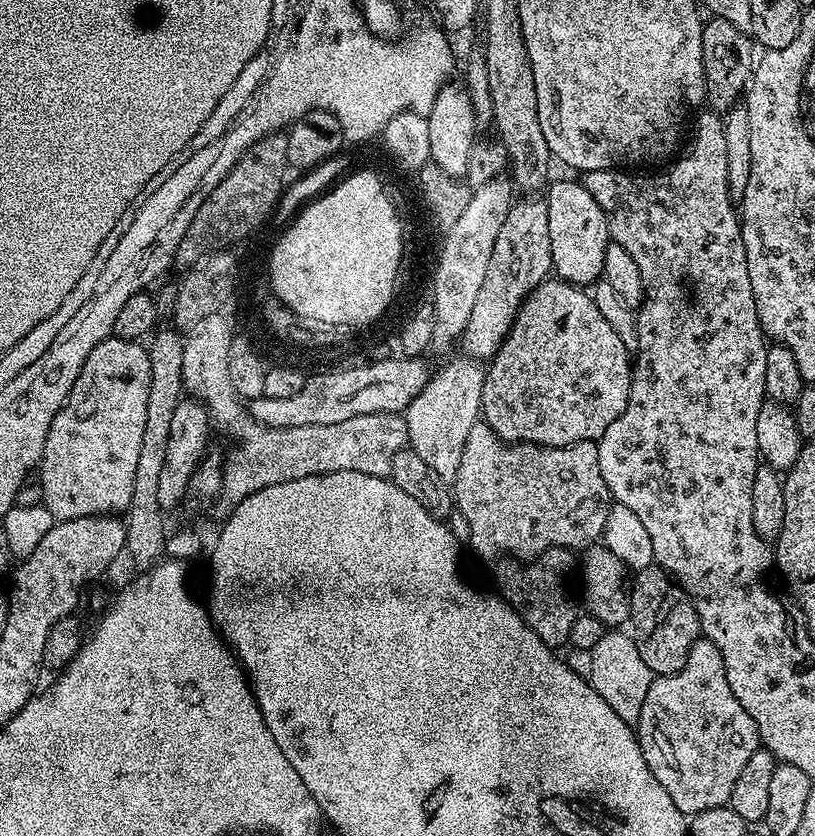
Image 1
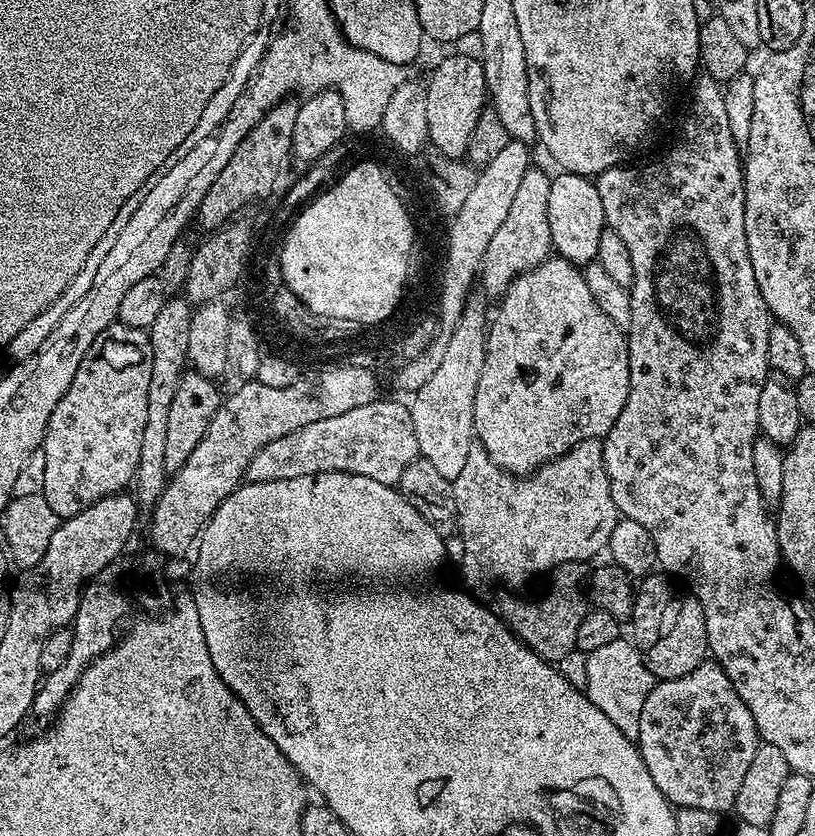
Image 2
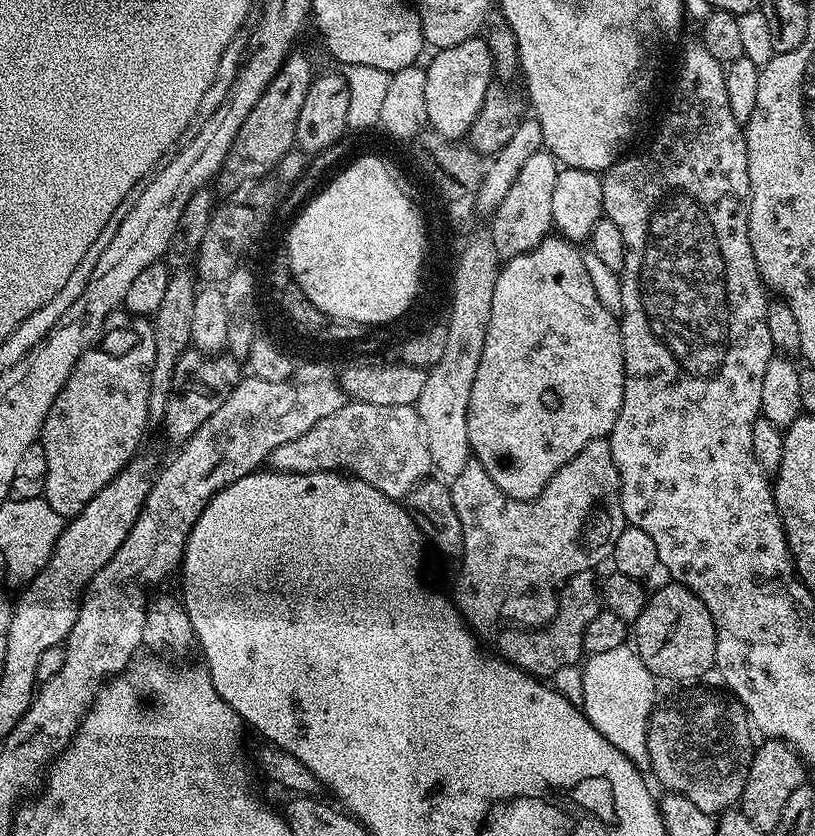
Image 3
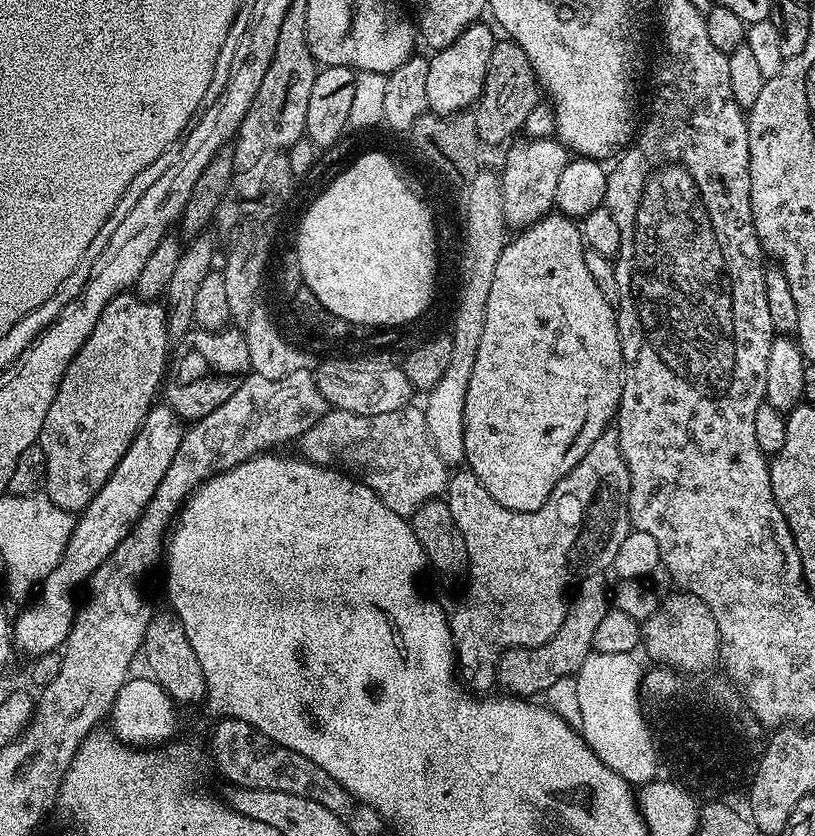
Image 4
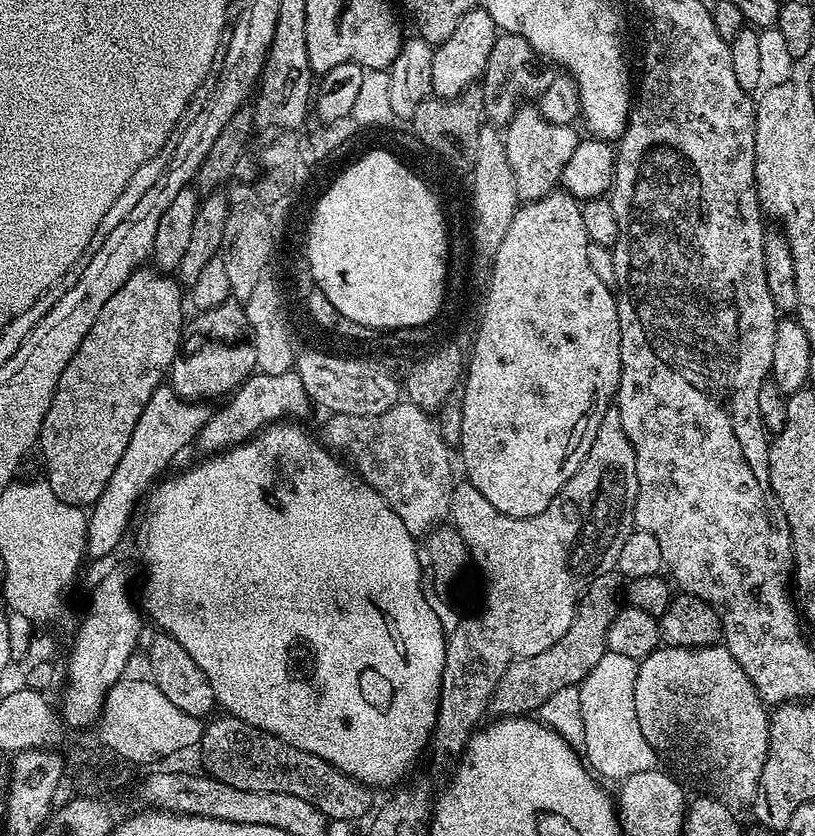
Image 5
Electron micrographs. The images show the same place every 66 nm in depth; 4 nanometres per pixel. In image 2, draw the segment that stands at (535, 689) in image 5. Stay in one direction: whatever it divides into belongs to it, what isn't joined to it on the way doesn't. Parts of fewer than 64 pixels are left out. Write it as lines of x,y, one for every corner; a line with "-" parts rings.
583,560
566,562
553,568
547,577
548,589
537,600
527,600
524,596
515,596
515,591
504,590
494,603
495,611
501,620
512,629
515,636
534,654
549,662
557,662
576,650
575,638
578,626
590,609
590,600
586,595
586,585
590,580
589,565

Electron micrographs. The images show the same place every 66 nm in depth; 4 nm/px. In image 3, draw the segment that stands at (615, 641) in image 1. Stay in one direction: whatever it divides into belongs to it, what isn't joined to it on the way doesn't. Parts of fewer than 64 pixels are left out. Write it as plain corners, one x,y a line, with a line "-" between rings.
632,646
589,655
583,661
582,669
581,698
584,715
615,748
630,758
630,762
634,762
641,770
647,769
648,720
657,703
656,677

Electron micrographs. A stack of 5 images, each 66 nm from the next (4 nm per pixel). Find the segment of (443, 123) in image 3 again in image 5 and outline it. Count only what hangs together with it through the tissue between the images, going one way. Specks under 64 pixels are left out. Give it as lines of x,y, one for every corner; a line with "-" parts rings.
477,6
462,14
458,26
454,26
454,34
446,38
446,42
435,45
432,53
434,62
430,74
432,96
441,100
453,100
458,94
473,87
483,77
486,70
486,61
490,59
490,50
494,50
494,42
498,29
494,18
483,6

